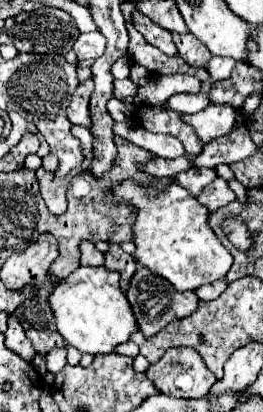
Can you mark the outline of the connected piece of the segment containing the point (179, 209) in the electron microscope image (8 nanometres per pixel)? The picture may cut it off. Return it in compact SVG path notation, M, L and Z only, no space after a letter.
M125 182L117 186L115 202L133 202L139 206L137 220L133 224L135 234L135 260L149 270L167 278L177 290L197 290L203 284L211 284L225 276L233 264L233 256L219 242L209 226L209 210L197 202L185 188L173 182L167 190L157 192L149 186L137 186L137 182Z

